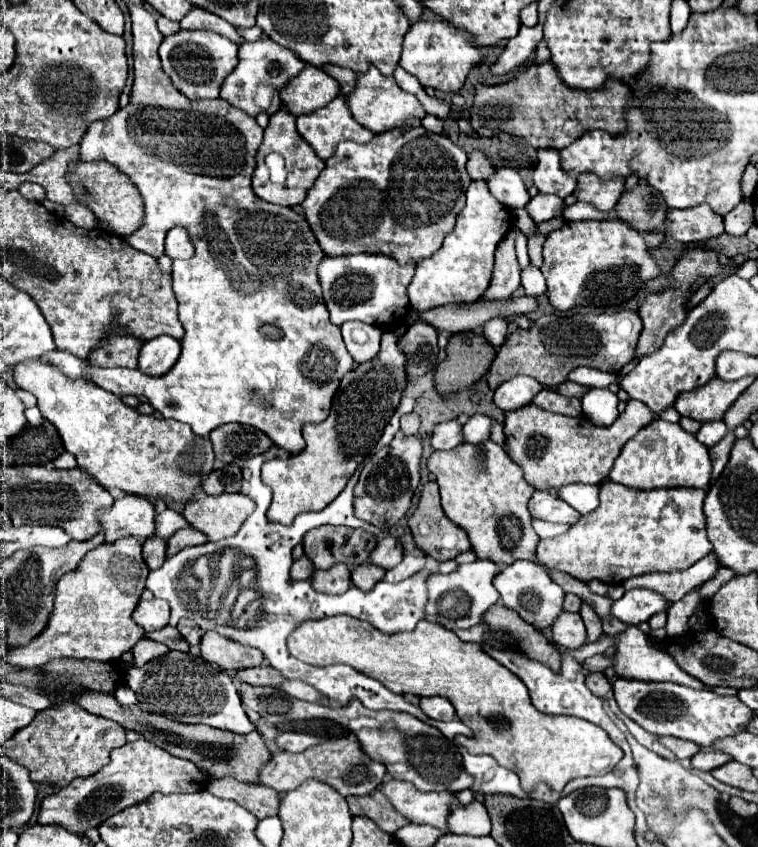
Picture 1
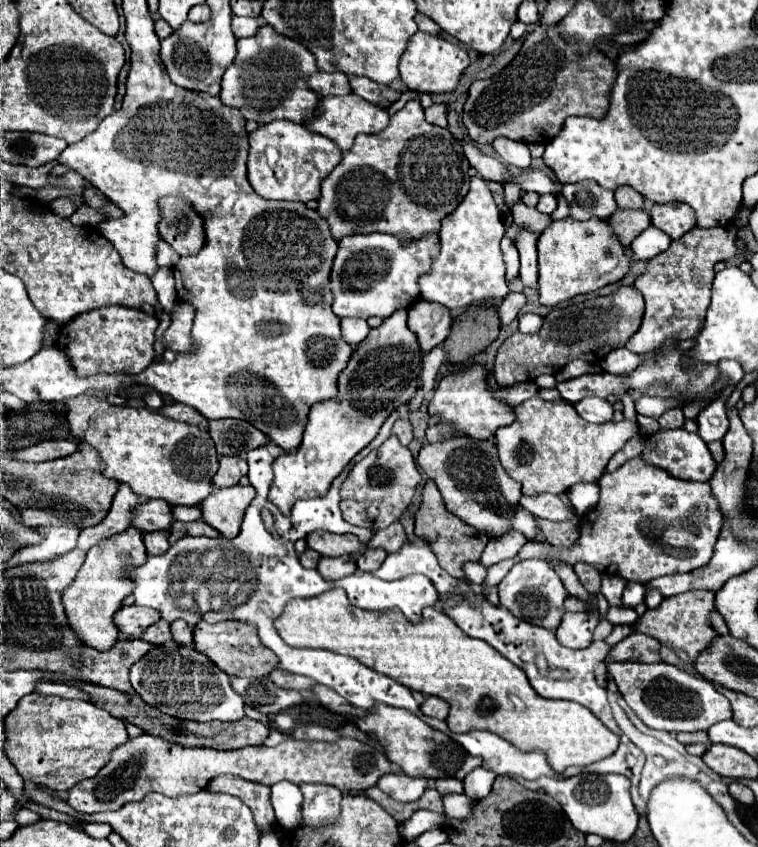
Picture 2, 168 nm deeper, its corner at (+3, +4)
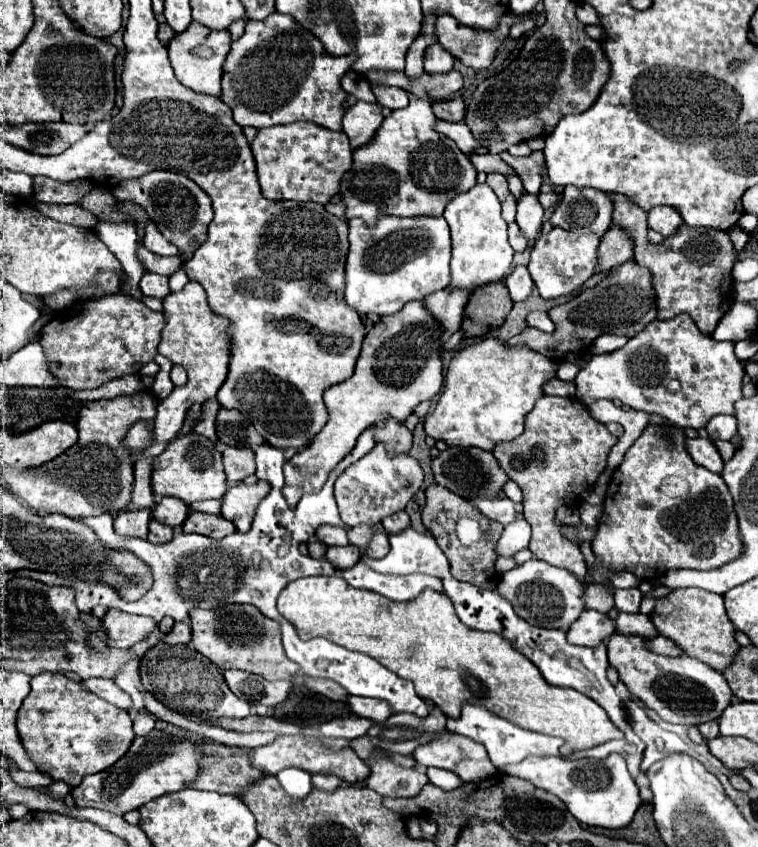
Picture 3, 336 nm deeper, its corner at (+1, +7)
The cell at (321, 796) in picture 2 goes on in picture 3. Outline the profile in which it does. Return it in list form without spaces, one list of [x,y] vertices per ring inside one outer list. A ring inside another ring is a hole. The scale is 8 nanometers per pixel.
[[[316,773],[312,775],[312,785],[316,789],[326,789],[326,791],[334,791],[342,785],[342,779],[336,775],[328,775],[328,773]]]

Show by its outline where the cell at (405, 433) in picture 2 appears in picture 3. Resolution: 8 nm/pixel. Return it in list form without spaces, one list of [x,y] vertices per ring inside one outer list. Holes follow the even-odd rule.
[[[394,419],[384,421],[382,427],[378,425],[374,429],[374,439],[376,439],[376,443],[384,443],[384,447],[390,455],[408,453],[412,447],[412,433]]]

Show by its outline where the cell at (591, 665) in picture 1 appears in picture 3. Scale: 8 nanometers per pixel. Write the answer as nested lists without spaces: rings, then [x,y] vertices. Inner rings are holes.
[[[658,635],[658,637],[650,639],[648,645],[650,645],[650,649],[654,653],[660,653],[660,655],[668,655],[668,657],[680,657],[680,655],[684,655],[684,651],[672,639],[668,639],[664,635]]]

